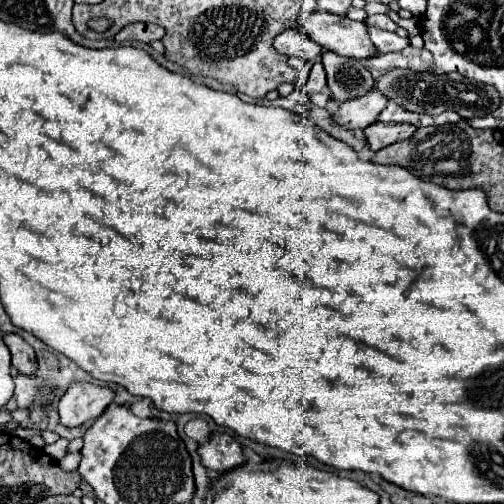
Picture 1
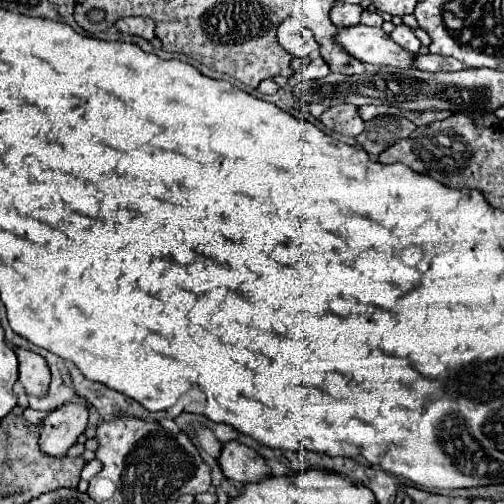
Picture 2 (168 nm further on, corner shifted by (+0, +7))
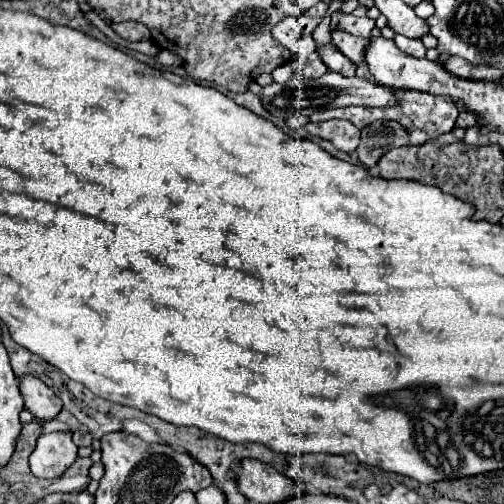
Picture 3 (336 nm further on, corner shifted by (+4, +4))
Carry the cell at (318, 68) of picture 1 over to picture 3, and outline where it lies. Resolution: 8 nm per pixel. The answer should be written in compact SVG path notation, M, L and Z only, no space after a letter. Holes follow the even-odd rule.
M313 56L313 58L303 66L301 76L305 76L305 78L319 78L319 76L323 76L325 72L327 72L327 66L319 60L319 56Z

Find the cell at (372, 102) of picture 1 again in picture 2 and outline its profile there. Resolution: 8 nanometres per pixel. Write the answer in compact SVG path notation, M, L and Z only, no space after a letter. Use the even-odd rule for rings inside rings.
M337 105L327 109L319 121L331 129L337 131L341 135L349 135L349 137L357 137L359 133L363 133L363 119L357 115L357 107L355 105Z

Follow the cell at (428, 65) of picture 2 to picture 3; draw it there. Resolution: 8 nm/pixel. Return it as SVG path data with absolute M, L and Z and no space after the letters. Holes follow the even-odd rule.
M449 58L443 66L447 68L447 72L451 72L455 76L463 76L465 80L471 76L471 68L491 68L491 66L473 66L461 58Z

